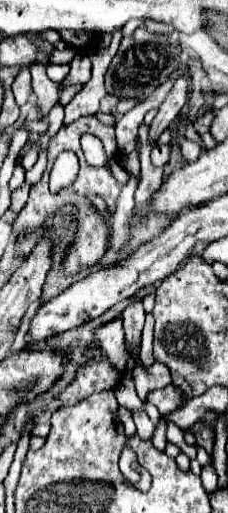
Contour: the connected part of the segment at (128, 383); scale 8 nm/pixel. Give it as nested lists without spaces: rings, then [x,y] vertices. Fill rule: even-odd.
[[[123,378],[114,390],[114,394],[119,405],[131,411],[144,410],[149,414],[149,418],[151,418],[153,424],[161,422],[159,410],[155,406],[151,406],[147,400],[142,402],[137,396],[133,379]]]

